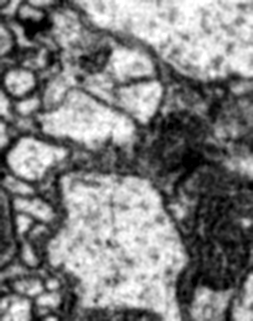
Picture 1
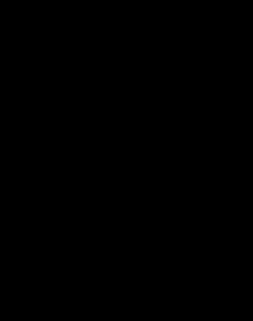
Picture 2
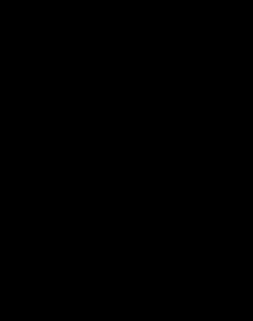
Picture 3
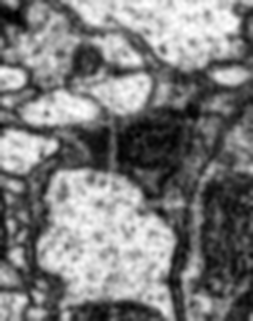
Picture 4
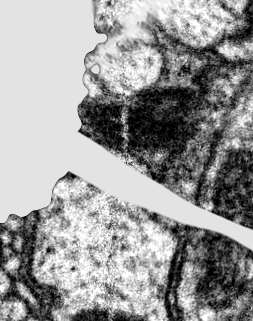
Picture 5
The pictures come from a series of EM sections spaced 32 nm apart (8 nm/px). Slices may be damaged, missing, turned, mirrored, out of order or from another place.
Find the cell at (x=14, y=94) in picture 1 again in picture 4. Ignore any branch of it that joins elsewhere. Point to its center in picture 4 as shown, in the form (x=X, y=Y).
(x=6, y=79)

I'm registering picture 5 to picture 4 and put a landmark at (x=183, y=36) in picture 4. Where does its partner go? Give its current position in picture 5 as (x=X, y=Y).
(x=196, y=16)

